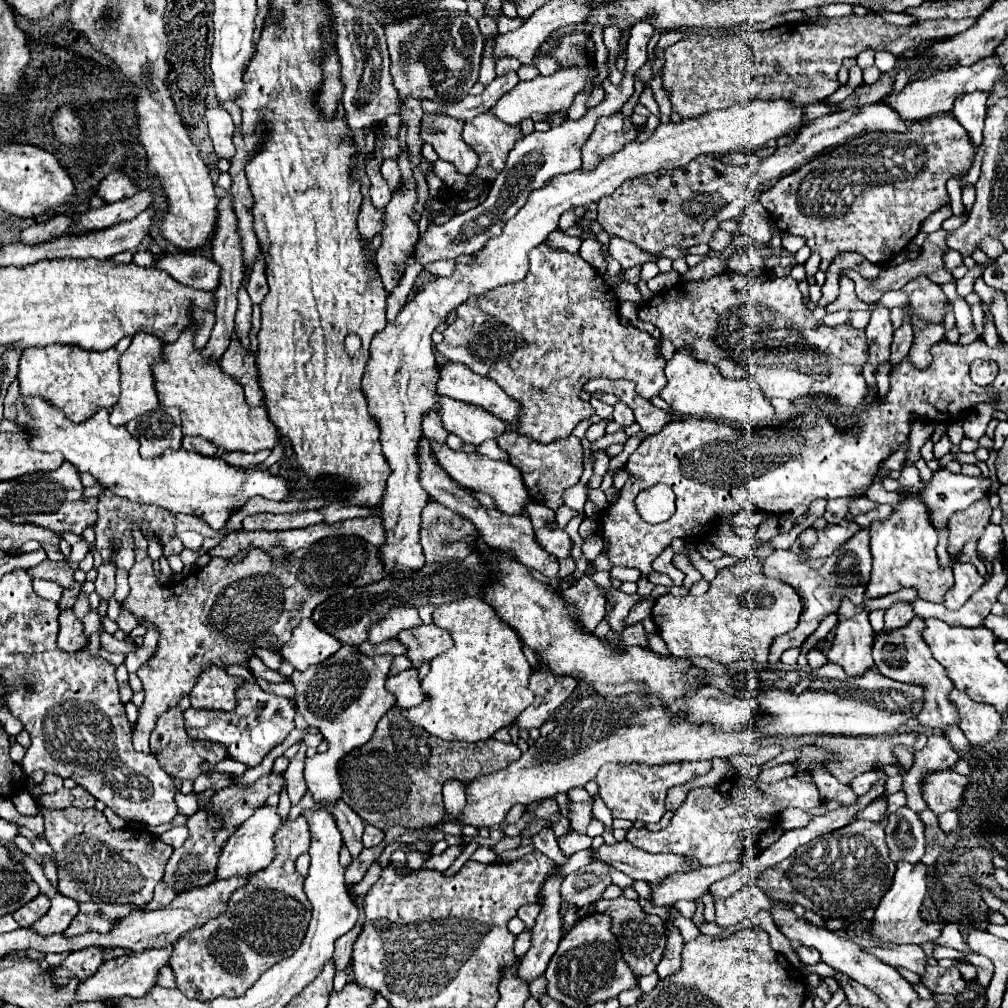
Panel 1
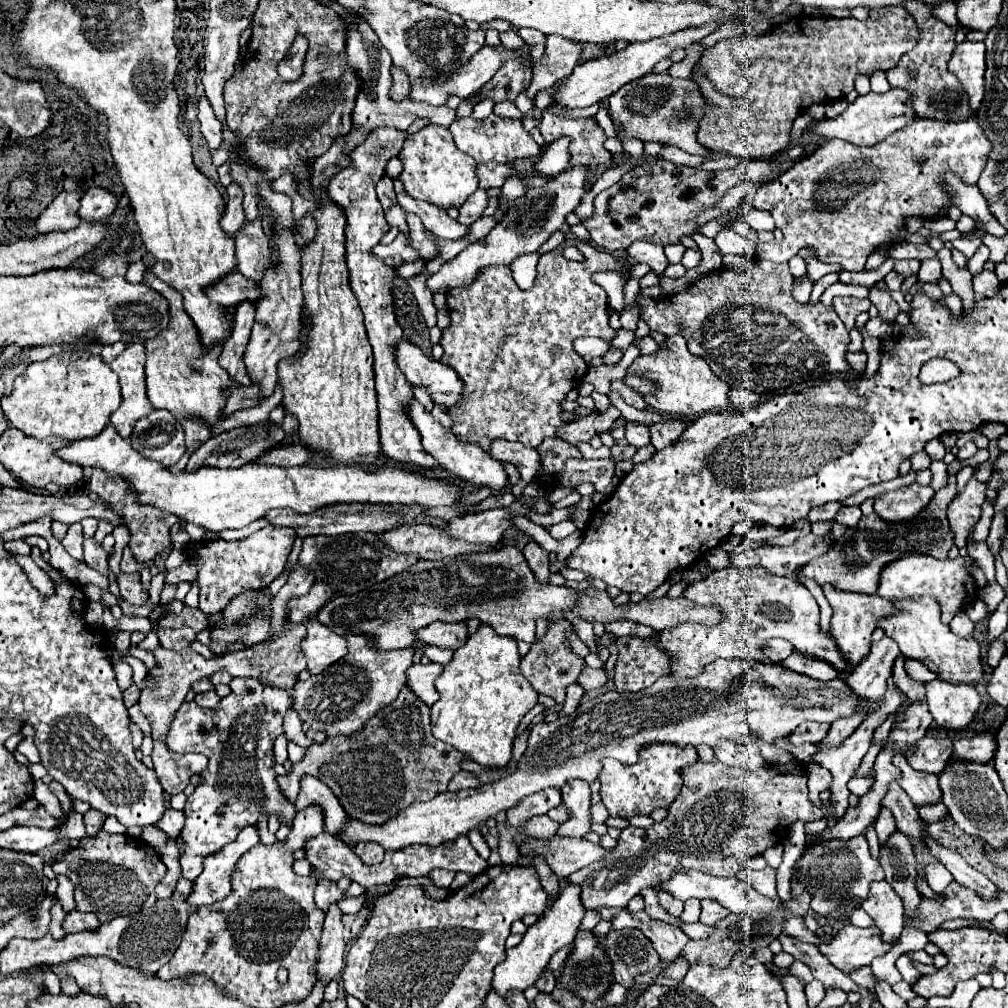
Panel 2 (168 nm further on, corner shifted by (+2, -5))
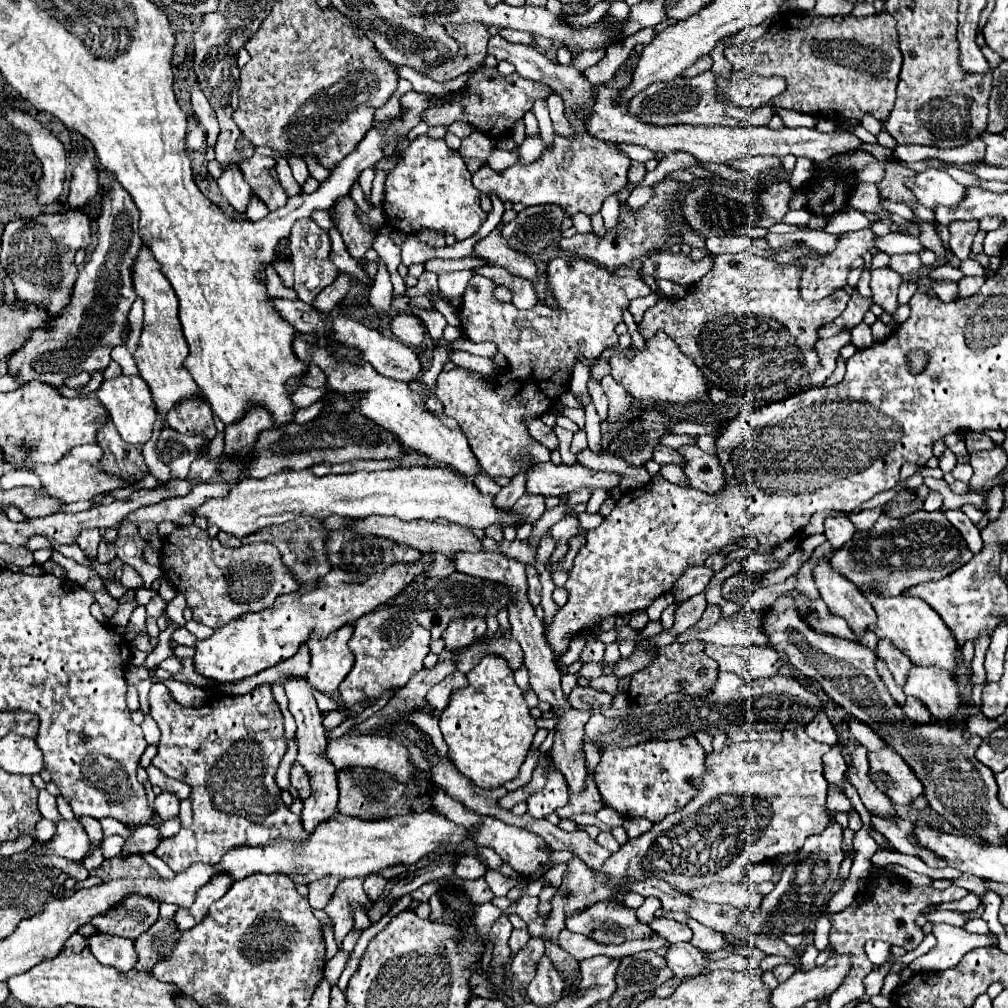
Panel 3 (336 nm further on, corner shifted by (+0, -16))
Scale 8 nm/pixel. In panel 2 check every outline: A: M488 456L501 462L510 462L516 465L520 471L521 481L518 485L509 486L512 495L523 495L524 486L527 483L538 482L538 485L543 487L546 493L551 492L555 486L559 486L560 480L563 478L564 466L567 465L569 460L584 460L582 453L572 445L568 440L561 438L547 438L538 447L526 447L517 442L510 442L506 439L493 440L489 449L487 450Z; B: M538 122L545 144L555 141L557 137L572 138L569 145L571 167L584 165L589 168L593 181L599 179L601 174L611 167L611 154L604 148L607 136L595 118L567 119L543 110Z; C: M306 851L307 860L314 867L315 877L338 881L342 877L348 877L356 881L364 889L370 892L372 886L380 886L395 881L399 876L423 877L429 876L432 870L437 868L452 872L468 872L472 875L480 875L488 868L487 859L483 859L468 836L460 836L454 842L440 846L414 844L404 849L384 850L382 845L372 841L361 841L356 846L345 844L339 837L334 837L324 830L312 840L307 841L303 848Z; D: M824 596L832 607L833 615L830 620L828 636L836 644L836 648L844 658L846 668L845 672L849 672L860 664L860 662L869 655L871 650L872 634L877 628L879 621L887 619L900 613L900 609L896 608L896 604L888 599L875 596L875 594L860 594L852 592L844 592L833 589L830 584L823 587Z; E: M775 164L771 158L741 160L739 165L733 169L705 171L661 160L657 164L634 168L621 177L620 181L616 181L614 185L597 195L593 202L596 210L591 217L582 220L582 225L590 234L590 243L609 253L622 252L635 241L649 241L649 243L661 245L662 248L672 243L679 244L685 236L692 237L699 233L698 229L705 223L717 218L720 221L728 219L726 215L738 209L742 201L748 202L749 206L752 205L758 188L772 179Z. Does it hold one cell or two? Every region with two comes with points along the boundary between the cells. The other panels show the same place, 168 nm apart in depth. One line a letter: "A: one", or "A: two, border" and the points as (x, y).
A: two, border (535, 447), (539, 457), (537, 481)
B: one
C: two, border (352, 847), (352, 851), (366, 864), (378, 863), (382, 859), (385, 850)
D: one
E: one

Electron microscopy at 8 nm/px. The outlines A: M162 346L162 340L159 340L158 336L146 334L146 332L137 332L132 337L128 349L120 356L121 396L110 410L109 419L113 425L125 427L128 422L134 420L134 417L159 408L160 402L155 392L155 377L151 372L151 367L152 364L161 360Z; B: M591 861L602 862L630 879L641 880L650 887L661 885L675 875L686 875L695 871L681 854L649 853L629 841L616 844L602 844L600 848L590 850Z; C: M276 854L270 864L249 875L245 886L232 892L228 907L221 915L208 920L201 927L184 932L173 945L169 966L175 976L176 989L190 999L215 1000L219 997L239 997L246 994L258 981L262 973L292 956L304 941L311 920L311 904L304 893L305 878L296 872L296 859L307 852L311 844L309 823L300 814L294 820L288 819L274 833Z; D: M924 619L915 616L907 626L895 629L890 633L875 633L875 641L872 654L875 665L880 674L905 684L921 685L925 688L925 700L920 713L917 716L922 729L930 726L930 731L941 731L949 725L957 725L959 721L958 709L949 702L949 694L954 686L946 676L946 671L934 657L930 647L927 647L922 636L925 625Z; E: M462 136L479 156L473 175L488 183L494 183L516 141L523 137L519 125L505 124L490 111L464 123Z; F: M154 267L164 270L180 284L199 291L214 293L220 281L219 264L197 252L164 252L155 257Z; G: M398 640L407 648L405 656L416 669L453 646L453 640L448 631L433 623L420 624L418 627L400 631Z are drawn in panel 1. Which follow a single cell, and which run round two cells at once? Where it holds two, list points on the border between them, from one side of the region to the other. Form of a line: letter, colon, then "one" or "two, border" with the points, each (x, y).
A: one
B: one
C: one
D: one
E: one
F: one
G: one

